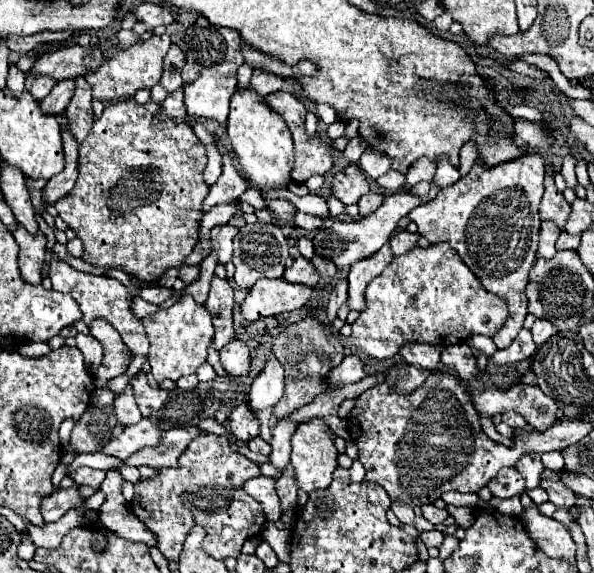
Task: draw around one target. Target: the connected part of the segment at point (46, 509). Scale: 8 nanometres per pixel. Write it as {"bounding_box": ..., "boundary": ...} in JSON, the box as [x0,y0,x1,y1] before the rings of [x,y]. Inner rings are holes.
{"bounding_box":[41,486,83,522],"boundary":[[[77,486],[69,488],[69,490],[55,490],[53,494],[49,494],[49,498],[43,498],[41,502],[41,514],[45,522],[55,522],[59,520],[69,508],[77,508],[81,506],[83,498],[77,492]]]}

